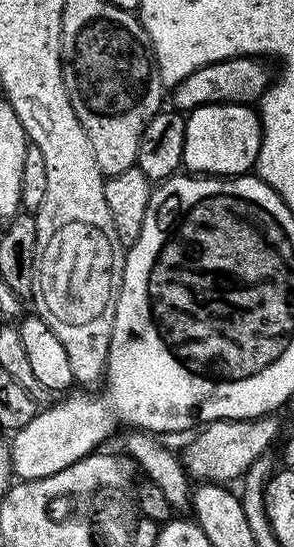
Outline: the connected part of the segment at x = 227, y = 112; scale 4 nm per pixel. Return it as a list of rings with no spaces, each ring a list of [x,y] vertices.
[[[217,103],[197,107],[185,116],[181,166],[202,177],[233,177],[255,170],[262,144],[262,120],[253,106],[245,103]]]

